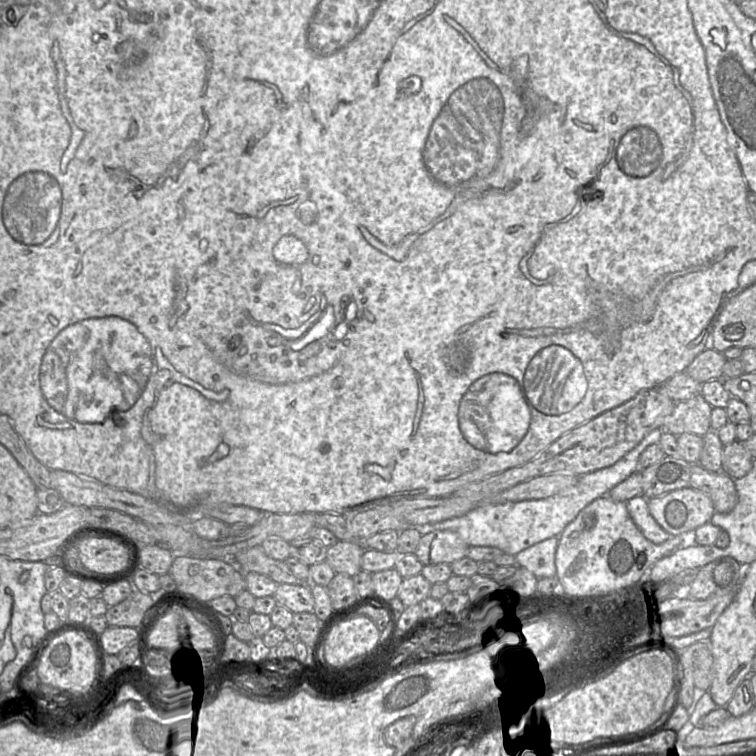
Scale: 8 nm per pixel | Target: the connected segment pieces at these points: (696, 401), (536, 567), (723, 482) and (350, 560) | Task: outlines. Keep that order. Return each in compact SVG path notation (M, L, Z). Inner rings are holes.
M699 392L688 400L677 402L662 429L675 436L693 433L703 437L711 429L712 409Z
M551 537L522 550L515 555L518 567L523 567L537 579L556 576L555 553L558 537Z
M692 464L689 487L706 494L717 513L729 513L738 502L734 479L723 472L710 472Z
M337 541L327 548L325 561L336 574L345 574L353 577L362 570L364 550L365 548L363 548L361 543Z

